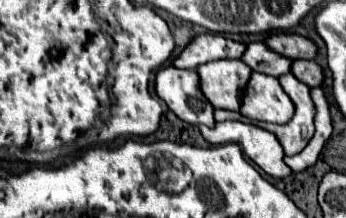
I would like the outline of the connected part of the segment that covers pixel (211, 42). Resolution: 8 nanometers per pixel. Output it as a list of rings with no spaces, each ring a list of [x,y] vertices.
[[[199,34],[189,46],[177,56],[173,66],[177,68],[199,68],[201,64],[223,60],[223,58],[241,58],[245,52],[245,44],[223,38],[219,34]]]

